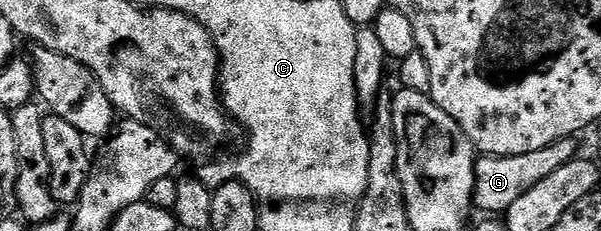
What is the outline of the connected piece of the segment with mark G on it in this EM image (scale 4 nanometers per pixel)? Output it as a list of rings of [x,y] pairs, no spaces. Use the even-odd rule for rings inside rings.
[[[568,136],[551,146],[543,146],[543,150],[534,150],[532,154],[511,154],[510,156],[478,155],[475,170],[475,186],[473,187],[473,207],[481,214],[504,214],[508,208],[527,190],[539,186],[543,178],[548,178],[559,166],[567,166],[567,162],[578,159],[578,141]]]

